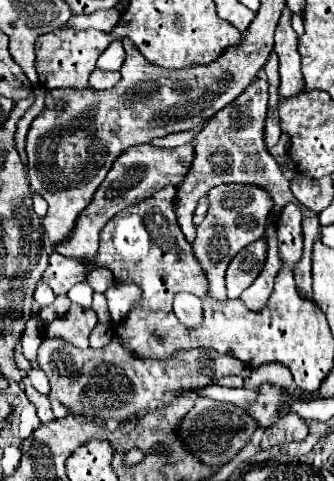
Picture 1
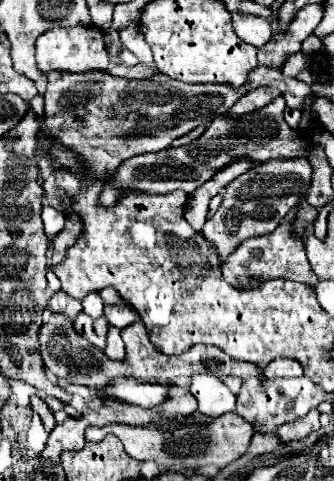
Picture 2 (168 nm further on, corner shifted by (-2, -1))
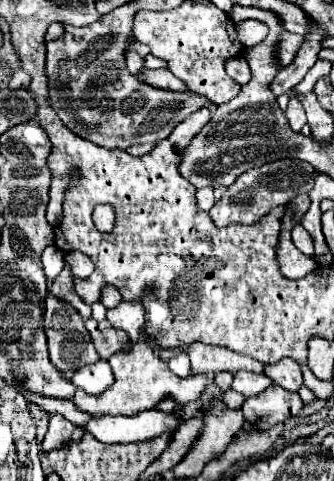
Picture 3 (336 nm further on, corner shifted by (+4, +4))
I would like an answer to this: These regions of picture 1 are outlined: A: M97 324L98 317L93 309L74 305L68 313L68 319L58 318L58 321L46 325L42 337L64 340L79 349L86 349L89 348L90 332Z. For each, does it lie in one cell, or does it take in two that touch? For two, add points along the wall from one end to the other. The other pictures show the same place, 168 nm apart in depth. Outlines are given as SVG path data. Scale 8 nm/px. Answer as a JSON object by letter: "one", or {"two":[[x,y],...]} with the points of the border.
{"A":"one"}

